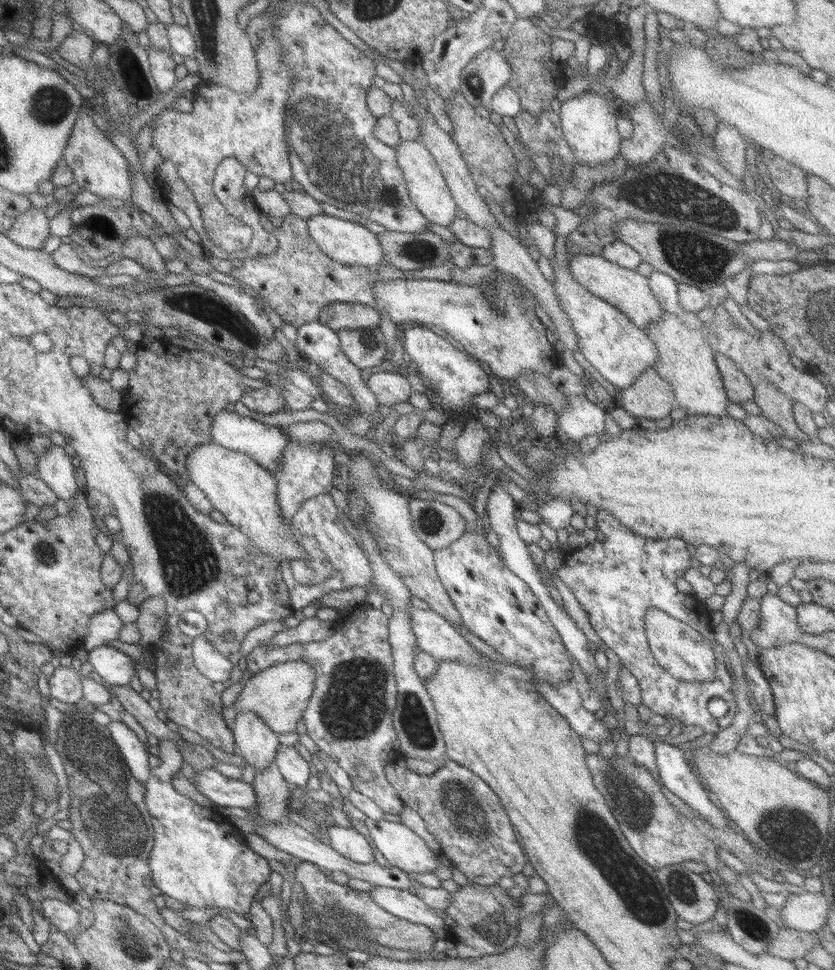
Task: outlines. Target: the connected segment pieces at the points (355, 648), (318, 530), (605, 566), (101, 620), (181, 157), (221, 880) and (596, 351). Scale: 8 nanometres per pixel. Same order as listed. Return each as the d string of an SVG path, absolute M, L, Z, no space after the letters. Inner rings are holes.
M367 605L363 609L359 608L354 619L335 621L332 633L317 642L287 646L256 646L246 655L246 668L250 675L255 675L255 672L265 670L280 662L293 662L294 660L307 662L313 669L315 680L307 707L304 708L300 718L305 725L306 735L319 748L319 751L324 753L324 756L329 757L347 773L355 792L367 796L382 813L398 815L403 808L403 803L396 796L395 789L384 780L382 773L384 766L389 762L403 758L391 724L391 710L395 708L397 688L393 684L393 674L391 674L392 656L387 645L387 618L380 610ZM357 765L365 767L372 774L370 781L361 780L356 775L353 767Z
M329 493L319 494L308 498L292 516L291 526L306 537L316 540L317 546L327 558L331 571L329 576L318 584L301 584L297 583L291 576L289 570L289 560L283 559L280 562L280 575L285 583L289 595L289 606L292 611L300 611L305 606L309 606L313 600L321 598L324 594L339 592L353 587L365 587L369 589L371 580L371 567L366 559L365 553L355 540L347 533L347 530L341 523L336 523L335 519L339 518L339 510L335 507Z
M595 510L593 515L597 528L603 533L603 541L595 541L575 549L573 554L569 553L563 565L554 570L557 578L572 592L603 646L609 648L637 680L640 703L657 716L670 716L683 726L699 728L704 732L704 739L714 736L731 724L739 702L732 694L731 678L725 667L728 662L725 651L713 639L709 623L711 611L692 594L675 589L675 580L682 576L690 562L686 542L680 538L643 538L604 510ZM650 608L688 624L707 639L715 655L713 681L687 683L674 680L653 660L642 623L644 612ZM711 698L724 700L727 704L727 713L722 718L714 719L707 711L706 705Z
M113 609L96 612L87 625L86 637L81 646L81 653L86 653L92 648L113 642L118 638L124 624L115 615Z
M259 20L252 23L250 34L260 72L258 85L252 92L235 94L224 86L200 82L192 90L195 101L191 112L181 113L169 108L161 110L152 135L152 145L161 158L174 164L179 178L193 194L205 238L228 254L244 252L250 244L252 232L237 218L227 214L213 197L212 176L218 162L224 158L234 158L247 171L258 177L270 178L274 183L285 184L292 179L283 122L291 71L281 60L272 29L261 25Z
M158 742L157 759L159 766L151 769L144 786L144 803L147 814L153 820L155 830L153 844L147 859L151 873L152 885L162 896L169 896L177 902L186 904L185 908L227 908L239 916L246 916L252 896L257 892L260 884L269 878L269 864L267 860L247 847L243 842L243 835L229 822L228 817L217 813L214 807L204 807L195 801L177 793L171 787L171 778L181 769L181 754L173 742Z
M556 236L553 243L553 259L550 264L554 282L551 288L555 293L560 309L566 314L577 340L577 351L616 389L627 388L638 374L654 368L657 350L647 338L645 331L635 326L622 312L604 300L589 294L568 273L565 249L565 236Z

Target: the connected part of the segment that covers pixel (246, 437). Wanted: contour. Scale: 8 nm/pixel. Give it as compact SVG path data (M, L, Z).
M225 410L214 414L210 424L209 436L209 443L244 454L258 462L259 466L267 469L271 474L278 469L280 454L287 443L285 434L277 426L264 425L249 417L238 415L234 411Z

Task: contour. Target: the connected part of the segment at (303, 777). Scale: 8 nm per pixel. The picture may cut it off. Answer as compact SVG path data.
M280 745L273 757L273 763L289 786L305 787L309 778L309 766L295 748Z

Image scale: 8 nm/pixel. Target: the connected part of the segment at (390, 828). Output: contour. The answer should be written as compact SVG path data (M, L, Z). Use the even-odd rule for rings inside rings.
M369 818L364 821L367 829L367 836L371 840L371 844L375 846L375 850L385 858L385 862L392 867L402 870L404 873L421 874L422 872L432 872L439 866L437 855L434 854L425 842L414 834L409 828L406 828L401 823L387 822L387 820L379 820L373 822Z

